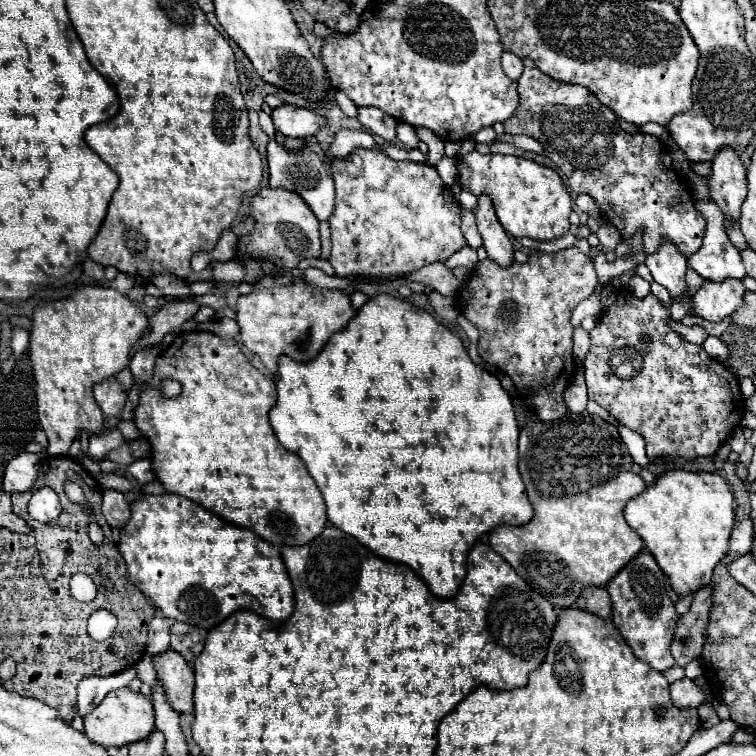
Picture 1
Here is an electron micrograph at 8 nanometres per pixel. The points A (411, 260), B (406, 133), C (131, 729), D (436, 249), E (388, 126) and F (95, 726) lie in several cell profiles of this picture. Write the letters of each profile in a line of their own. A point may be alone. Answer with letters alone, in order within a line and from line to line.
A D
B
C F
E

